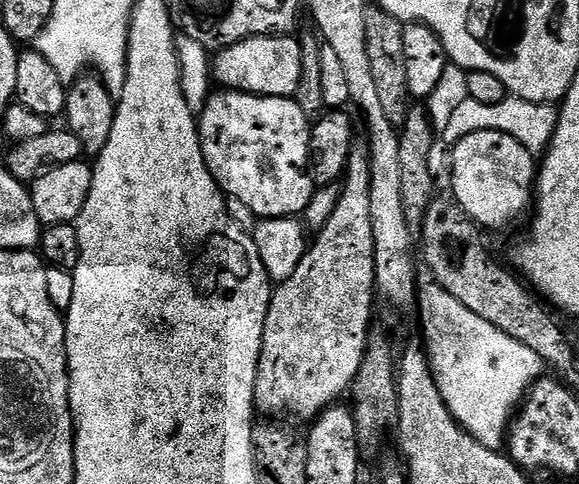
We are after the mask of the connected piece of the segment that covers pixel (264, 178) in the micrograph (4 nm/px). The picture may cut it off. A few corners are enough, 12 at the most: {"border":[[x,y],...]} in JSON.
{"border":[[216,90],[200,149],[225,197],[299,217],[310,117],[287,96]]}

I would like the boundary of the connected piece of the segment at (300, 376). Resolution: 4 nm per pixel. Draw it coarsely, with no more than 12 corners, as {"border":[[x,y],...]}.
{"border":[[368,149],[272,293],[257,413],[356,381],[376,296]]}

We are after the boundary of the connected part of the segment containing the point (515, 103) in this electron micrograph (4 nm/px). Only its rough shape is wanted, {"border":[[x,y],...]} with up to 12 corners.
{"border":[[509,95],[498,106],[467,100],[442,133],[445,145],[478,130],[510,134],[543,157],[560,121],[556,104]]}

